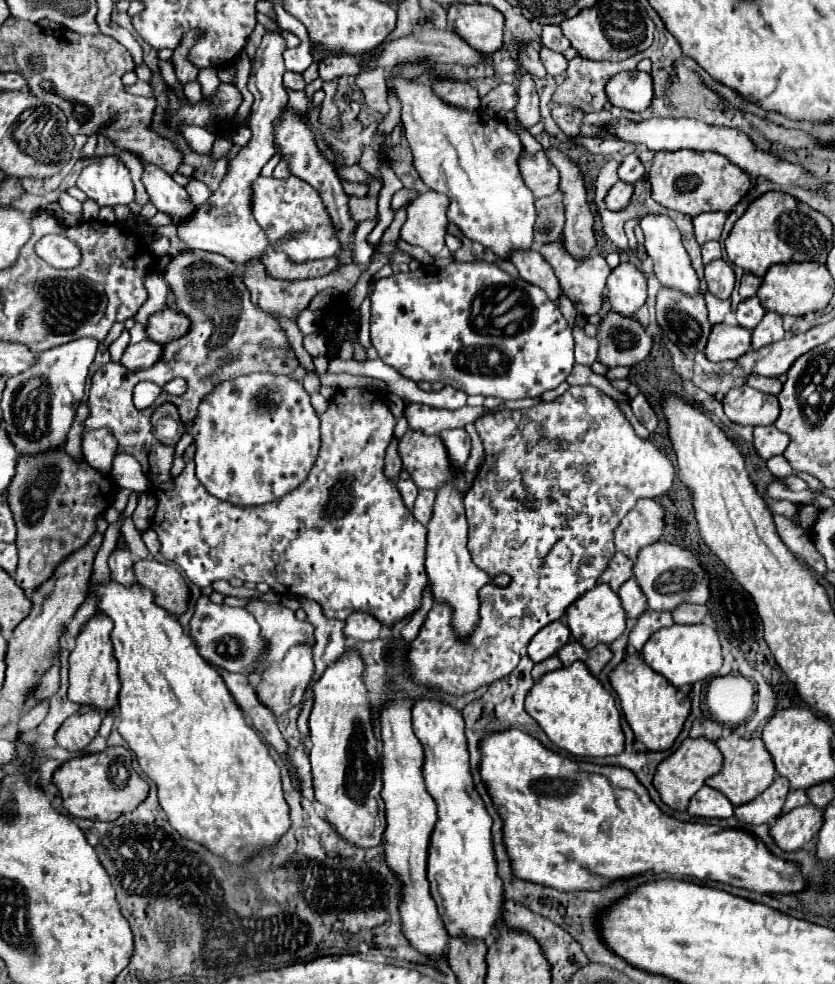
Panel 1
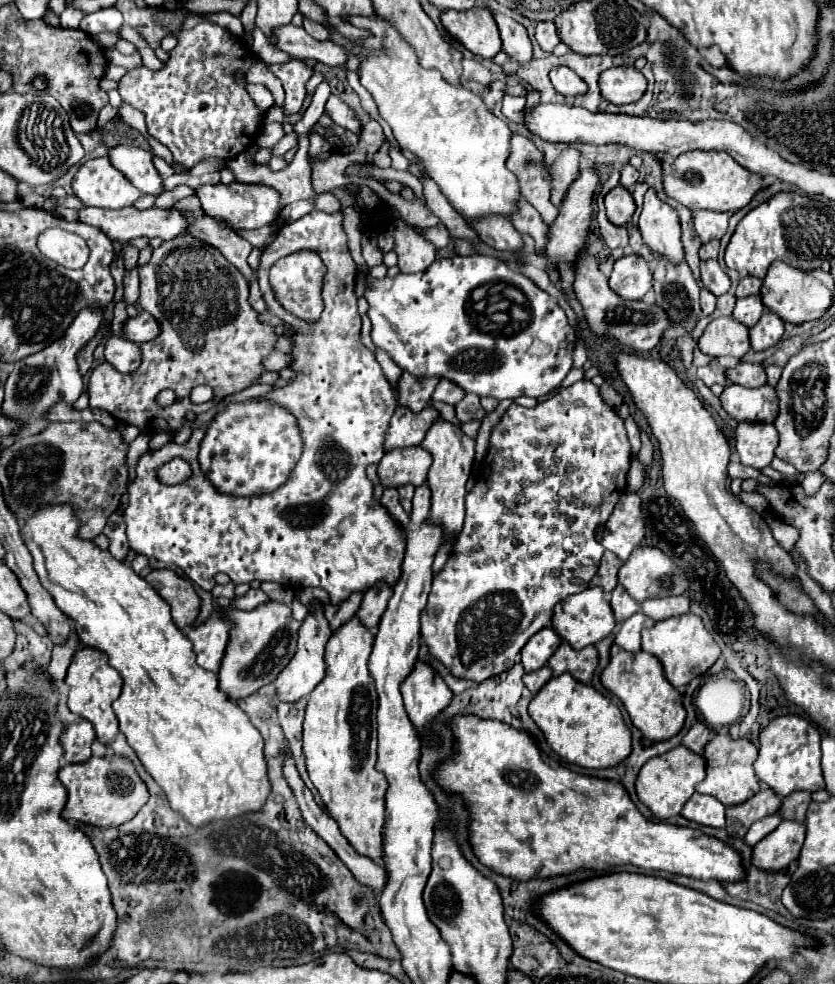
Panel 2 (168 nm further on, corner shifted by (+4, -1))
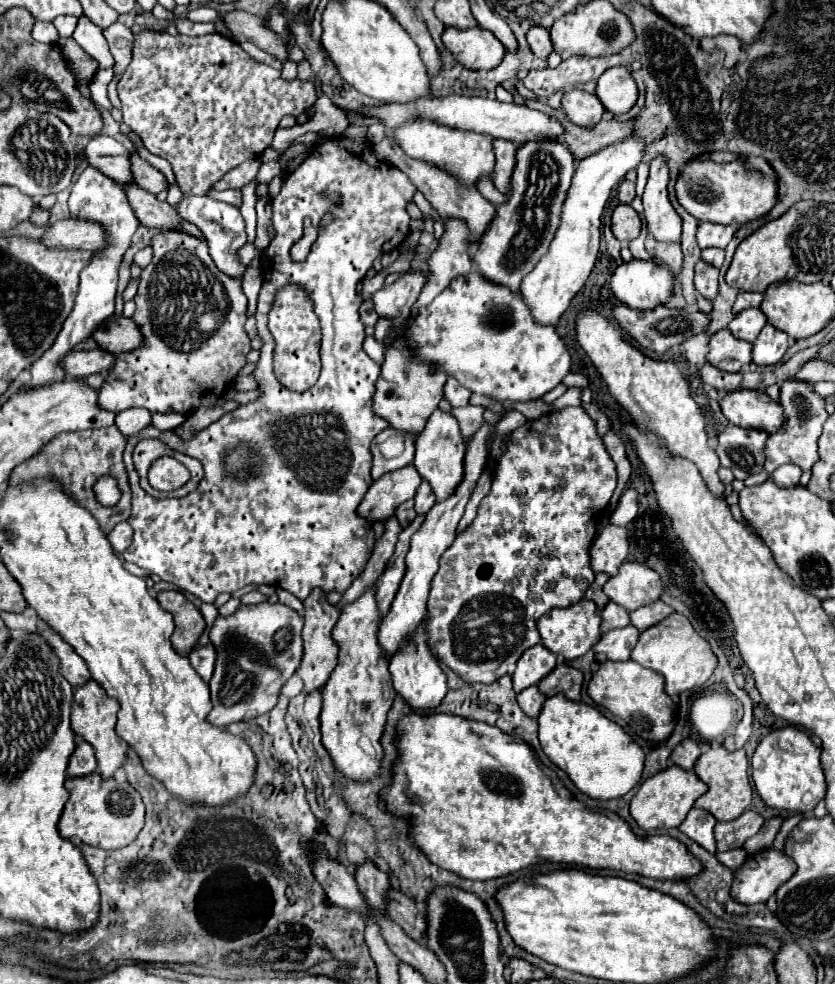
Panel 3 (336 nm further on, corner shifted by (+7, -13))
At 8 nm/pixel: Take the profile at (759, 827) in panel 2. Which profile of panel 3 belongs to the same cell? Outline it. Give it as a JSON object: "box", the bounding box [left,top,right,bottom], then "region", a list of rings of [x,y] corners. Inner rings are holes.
{"box":[718,848,748,868],"region":[[[736,848],[736,850],[730,850],[730,852],[718,852],[718,860],[722,864],[726,864],[728,868],[740,868],[744,862],[746,862],[748,856],[744,856],[744,848]]]}

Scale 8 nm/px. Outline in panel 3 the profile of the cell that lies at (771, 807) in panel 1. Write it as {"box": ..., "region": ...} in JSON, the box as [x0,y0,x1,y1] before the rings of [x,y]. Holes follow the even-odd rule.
{"box":[714,810,764,852],"region":[[[746,810],[740,818],[732,822],[716,822],[714,834],[716,834],[718,852],[740,848],[750,836],[754,836],[760,830],[762,824],[764,818],[754,810]]]}

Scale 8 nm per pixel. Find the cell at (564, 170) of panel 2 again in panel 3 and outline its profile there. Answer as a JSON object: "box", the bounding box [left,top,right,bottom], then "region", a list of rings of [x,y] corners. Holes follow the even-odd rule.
{"box":[542,104,632,160],"region":[[[542,104],[542,110],[550,116],[558,116],[564,122],[564,128],[566,128],[564,144],[568,144],[568,150],[572,152],[572,156],[576,156],[576,160],[582,160],[606,148],[608,144],[616,144],[628,138],[632,132],[632,122],[616,122],[616,120],[604,122],[602,120],[600,124],[596,124],[596,128],[580,128],[572,124],[566,116],[562,116],[560,110],[554,110],[546,104]]]}

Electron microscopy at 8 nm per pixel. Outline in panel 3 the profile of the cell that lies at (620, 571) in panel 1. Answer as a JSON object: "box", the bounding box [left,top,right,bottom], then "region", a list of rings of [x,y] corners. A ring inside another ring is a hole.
{"box":[590,572,610,610],"region":[[[600,572],[600,574],[596,574],[596,580],[592,582],[592,586],[590,586],[590,592],[592,592],[592,600],[596,602],[596,606],[602,610],[606,604],[608,604],[608,596],[604,594],[604,590],[602,590],[602,586],[604,586],[604,582],[608,580],[610,576],[608,574],[604,574],[604,572]]]}

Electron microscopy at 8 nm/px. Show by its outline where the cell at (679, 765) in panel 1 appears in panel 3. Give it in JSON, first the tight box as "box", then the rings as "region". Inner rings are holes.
{"box":[630,766,706,830],"region":[[[668,766],[640,784],[636,796],[630,802],[630,814],[642,830],[676,828],[686,818],[686,812],[694,806],[694,800],[700,798],[704,792],[706,792],[706,784],[694,772]]]}

